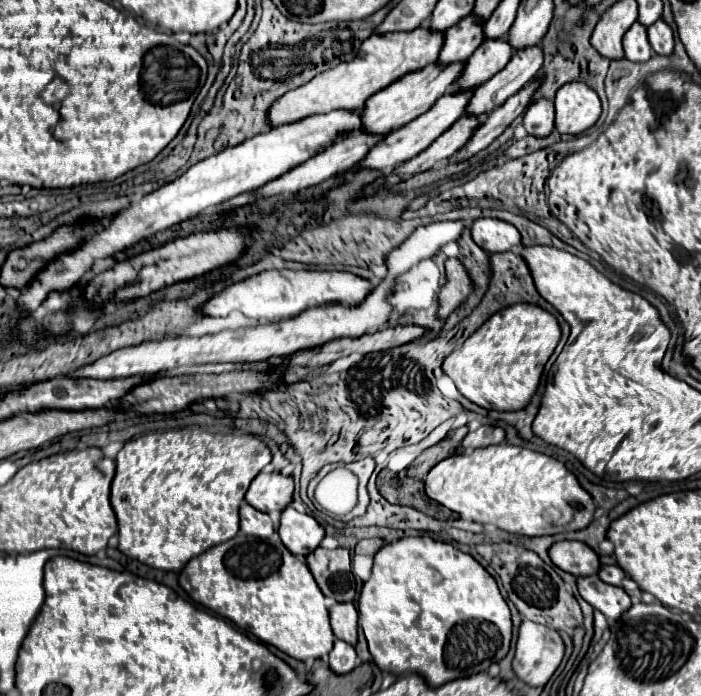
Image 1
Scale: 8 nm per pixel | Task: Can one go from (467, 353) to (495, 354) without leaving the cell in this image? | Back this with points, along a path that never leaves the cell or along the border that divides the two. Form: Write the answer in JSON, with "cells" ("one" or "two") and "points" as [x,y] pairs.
{"cells":"one","points":[[481,350]]}

